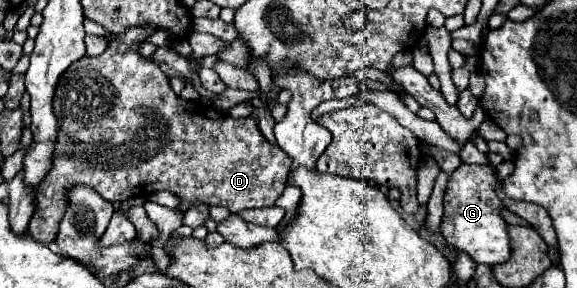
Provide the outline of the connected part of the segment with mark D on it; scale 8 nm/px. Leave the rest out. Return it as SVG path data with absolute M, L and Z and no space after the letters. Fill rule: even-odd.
M133 27L117 35L99 57L81 57L71 65L57 89L53 109L59 119L59 137L53 155L53 169L41 183L37 211L29 223L29 235L43 245L55 241L59 221L65 213L65 189L73 183L91 185L107 201L127 201L129 197L147 199L153 191L169 191L181 197L177 211L185 213L197 203L227 207L231 213L255 207L271 207L285 189L291 161L285 151L269 143L253 117L233 119L201 101L183 101L171 87L167 75L151 59L139 53L139 45L153 35L153 27Z

